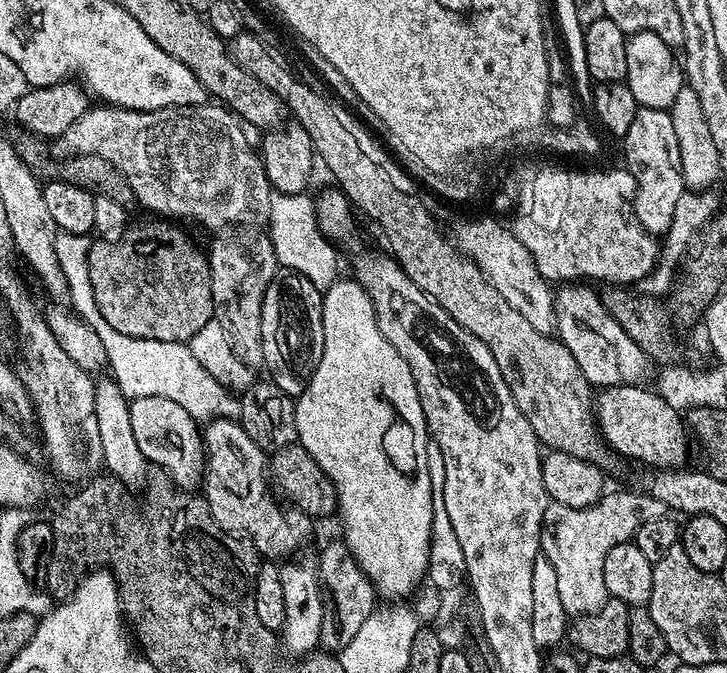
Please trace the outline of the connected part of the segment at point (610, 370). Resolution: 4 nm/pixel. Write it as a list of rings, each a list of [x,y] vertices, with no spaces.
[[[566,282],[559,288],[553,297],[557,337],[593,387],[643,383],[650,361],[641,347],[622,330],[621,324],[608,313],[601,295],[590,289],[593,287],[580,282]]]

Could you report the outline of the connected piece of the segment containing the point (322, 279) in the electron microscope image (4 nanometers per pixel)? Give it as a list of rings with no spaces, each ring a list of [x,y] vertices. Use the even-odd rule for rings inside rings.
[[[272,192],[268,198],[268,217],[268,237],[272,242],[277,263],[283,269],[309,278],[321,292],[339,279],[338,254],[335,250],[337,247],[321,232],[313,197],[308,197],[304,192],[298,195]]]

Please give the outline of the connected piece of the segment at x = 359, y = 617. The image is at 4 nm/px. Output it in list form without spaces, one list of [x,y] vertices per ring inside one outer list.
[[[336,538],[321,550],[318,571],[322,595],[325,599],[320,648],[332,654],[339,654],[350,642],[350,638],[358,634],[362,622],[366,622],[366,618],[370,618],[370,614],[376,611],[378,593],[370,578],[362,570],[362,566],[358,566],[358,562],[353,558],[343,539]]]

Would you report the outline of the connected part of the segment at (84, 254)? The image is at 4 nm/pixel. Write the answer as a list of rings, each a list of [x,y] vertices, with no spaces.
[[[60,232],[56,238],[58,266],[66,274],[68,297],[76,316],[90,316],[90,323],[98,338],[102,339],[103,350],[107,356],[107,367],[116,385],[129,400],[146,396],[162,396],[178,403],[197,422],[206,424],[210,420],[235,420],[241,414],[240,399],[233,394],[195,358],[187,343],[158,342],[157,339],[133,339],[121,334],[114,326],[102,318],[96,311],[94,286],[90,286],[90,266],[88,255],[94,243],[91,235],[79,236],[69,232]]]

